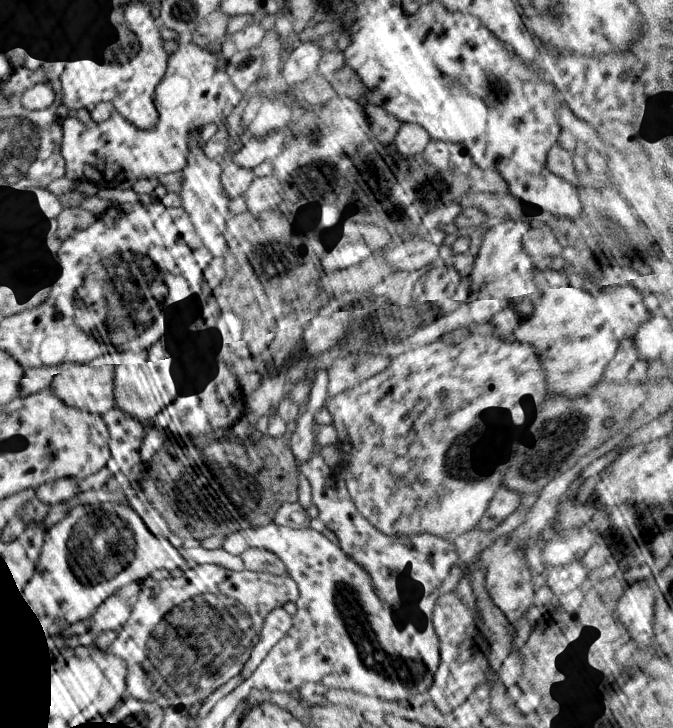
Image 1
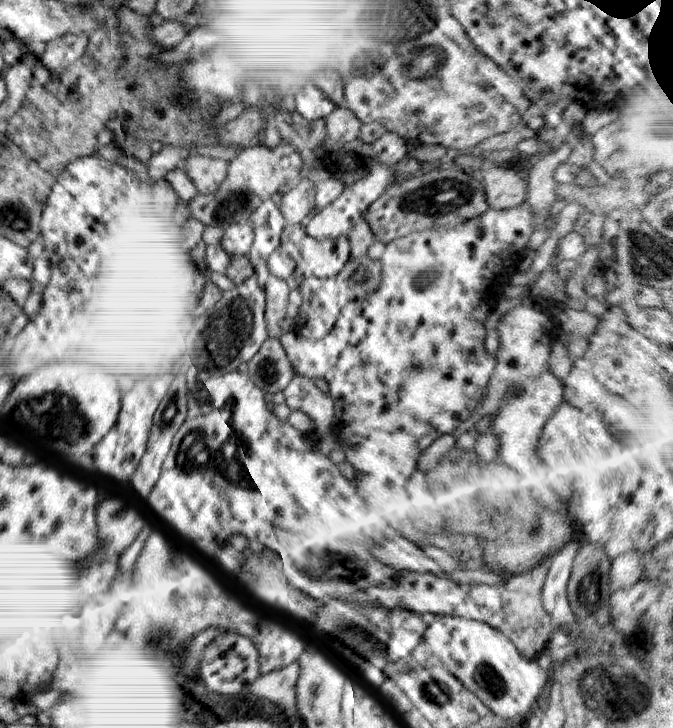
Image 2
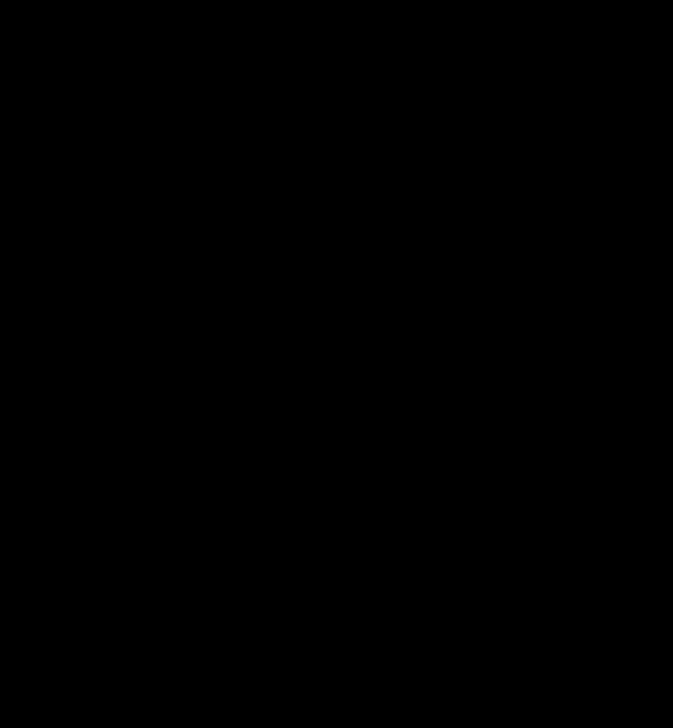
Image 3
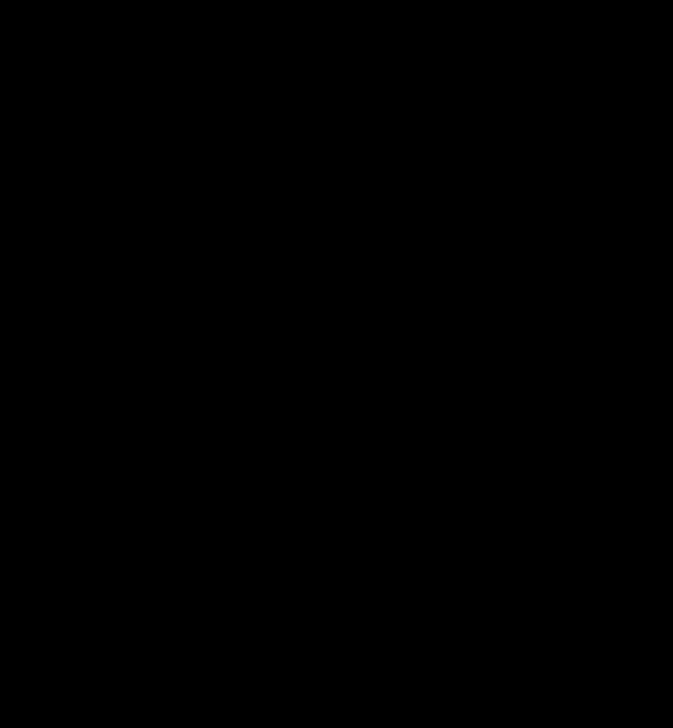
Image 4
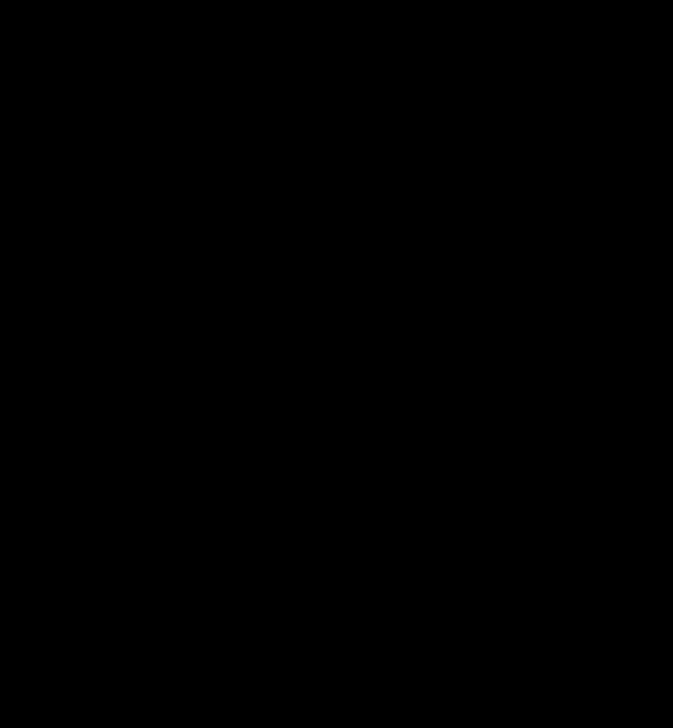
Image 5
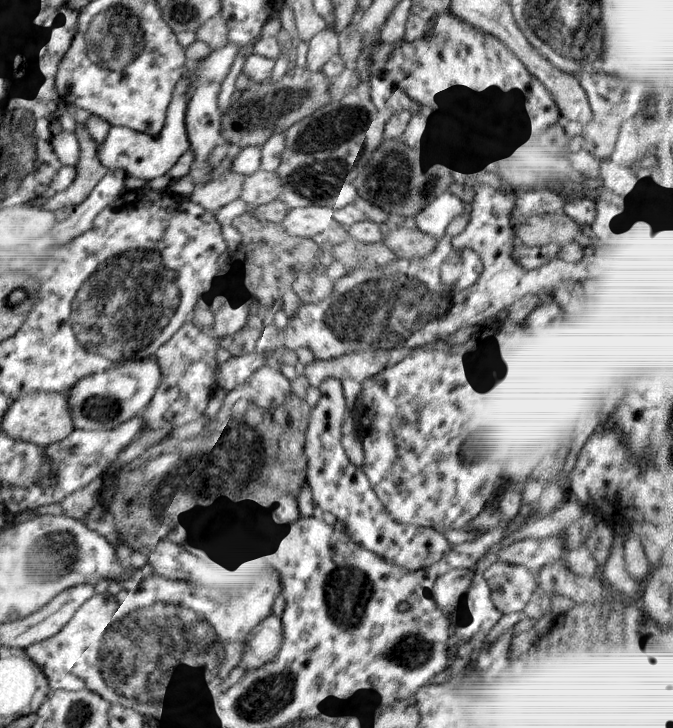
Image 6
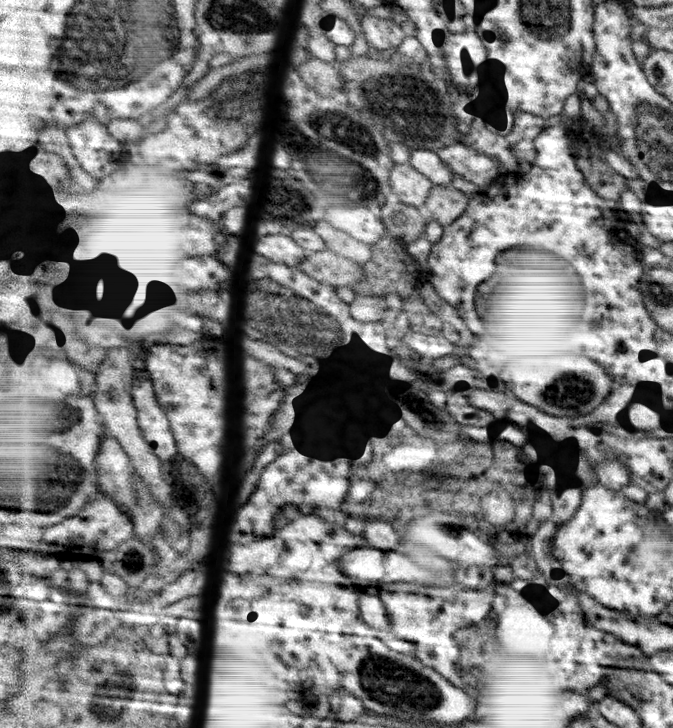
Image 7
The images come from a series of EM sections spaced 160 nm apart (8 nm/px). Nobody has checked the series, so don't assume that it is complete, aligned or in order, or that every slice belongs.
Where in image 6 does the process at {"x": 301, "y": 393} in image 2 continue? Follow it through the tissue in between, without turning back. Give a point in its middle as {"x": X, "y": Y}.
{"x": 337, "y": 485}

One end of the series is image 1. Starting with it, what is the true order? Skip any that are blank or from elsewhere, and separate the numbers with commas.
1, 6, 7, 2

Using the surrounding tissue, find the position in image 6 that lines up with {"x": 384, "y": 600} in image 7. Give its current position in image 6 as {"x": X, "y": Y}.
{"x": 275, "y": 606}

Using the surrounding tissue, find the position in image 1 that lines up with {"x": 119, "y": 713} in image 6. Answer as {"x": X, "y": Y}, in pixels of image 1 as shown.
{"x": 166, "y": 713}

